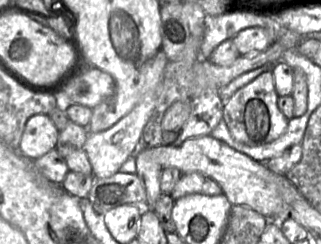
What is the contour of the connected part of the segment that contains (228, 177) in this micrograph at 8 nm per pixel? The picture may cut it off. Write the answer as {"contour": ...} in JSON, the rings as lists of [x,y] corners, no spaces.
{"contour":[[[211,135],[188,139],[179,146],[143,148],[148,150],[150,157],[162,168],[174,167],[182,174],[197,172],[215,180],[232,205],[248,206],[270,221],[278,223],[290,217],[289,206],[284,201],[274,179],[276,174],[267,168],[266,163],[251,159],[250,156],[235,150]]]}

